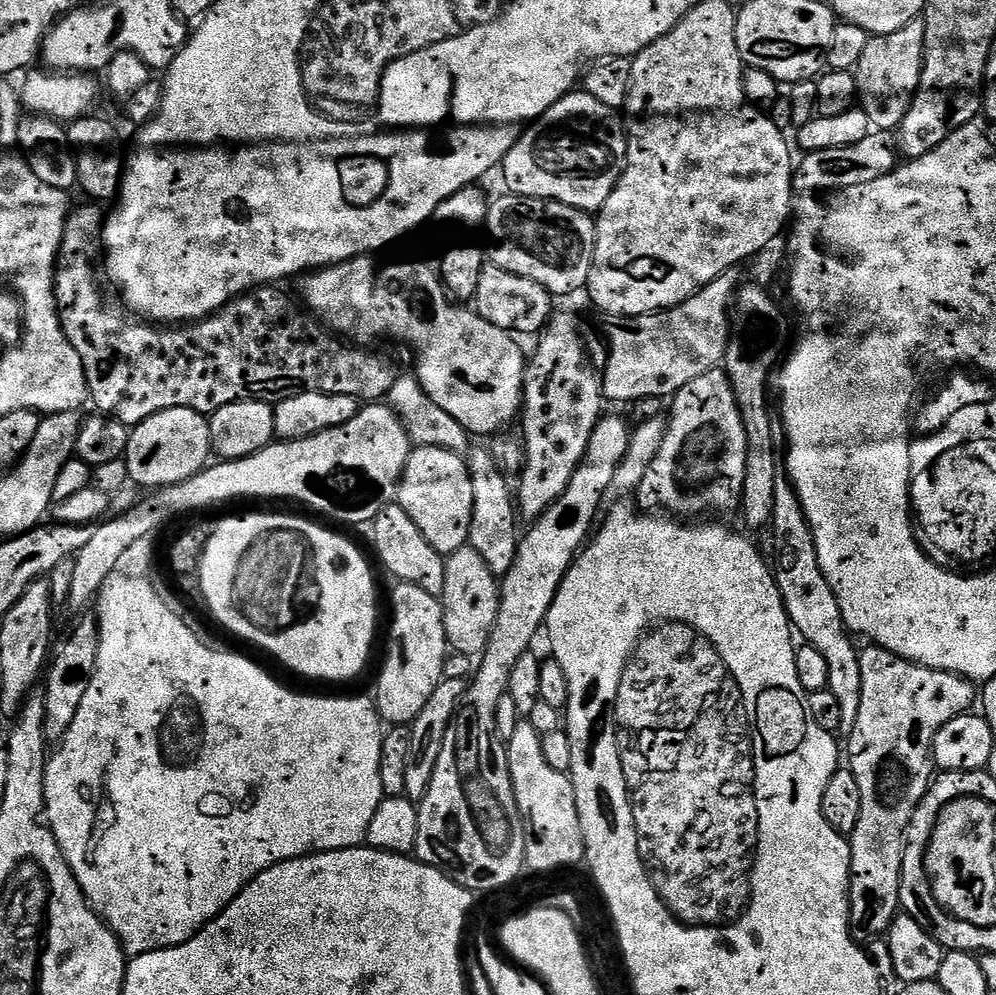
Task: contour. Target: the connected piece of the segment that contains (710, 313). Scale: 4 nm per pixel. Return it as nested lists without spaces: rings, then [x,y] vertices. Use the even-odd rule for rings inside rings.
[[[736,268],[698,289],[695,296],[662,312],[646,316],[618,316],[606,335],[608,365],[604,367],[604,394],[609,401],[628,404],[651,396],[671,398],[682,386],[702,374],[719,369],[730,335],[730,309],[742,283]]]

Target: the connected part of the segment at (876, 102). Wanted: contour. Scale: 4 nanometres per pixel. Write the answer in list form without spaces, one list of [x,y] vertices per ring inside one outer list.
[[[917,18],[902,26],[902,30],[894,30],[894,34],[869,39],[854,75],[859,107],[871,118],[873,129],[896,130],[906,118],[922,74],[925,38],[923,19]]]

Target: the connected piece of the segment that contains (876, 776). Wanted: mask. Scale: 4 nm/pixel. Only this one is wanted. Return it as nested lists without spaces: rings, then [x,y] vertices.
[[[868,646],[860,652],[862,666],[862,706],[858,706],[858,722],[846,738],[846,760],[854,778],[858,778],[858,790],[862,790],[862,814],[858,814],[858,826],[850,834],[852,846],[852,881],[848,887],[850,902],[850,931],[857,941],[872,942],[883,937],[892,925],[892,919],[901,911],[900,875],[904,861],[906,830],[914,818],[914,812],[922,802],[934,779],[932,741],[955,716],[965,715],[972,703],[977,703],[978,688],[971,680],[911,664],[890,650]]]

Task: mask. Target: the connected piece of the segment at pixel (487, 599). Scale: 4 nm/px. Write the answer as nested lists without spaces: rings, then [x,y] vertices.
[[[470,546],[453,552],[445,559],[446,586],[442,603],[446,634],[452,652],[480,656],[490,642],[490,634],[500,613],[501,581],[492,572],[491,566]]]

